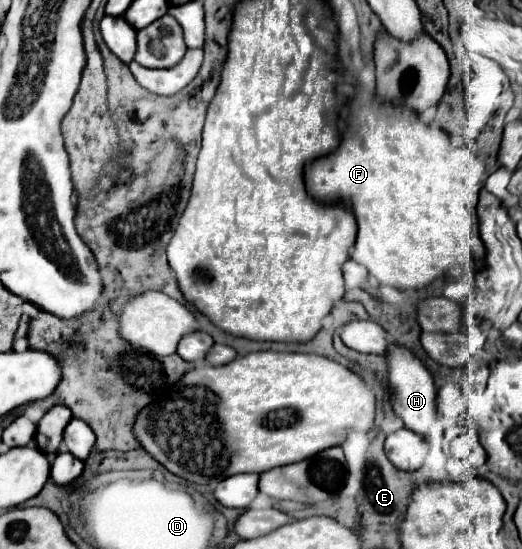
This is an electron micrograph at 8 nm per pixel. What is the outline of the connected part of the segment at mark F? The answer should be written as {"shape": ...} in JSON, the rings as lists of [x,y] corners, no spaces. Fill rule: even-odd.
{"shape":[[[355,88],[355,92],[349,104],[351,122],[339,148],[305,168],[305,184],[313,198],[325,204],[341,200],[353,208],[357,216],[357,242],[351,258],[363,264],[379,284],[397,290],[427,288],[453,268],[461,272],[473,270],[471,224],[479,198],[477,182],[481,190],[495,166],[467,146],[451,146],[449,136],[437,123],[427,123],[420,116],[407,116],[407,112],[399,112],[399,108],[383,108],[375,94],[363,94],[359,88]]]}

